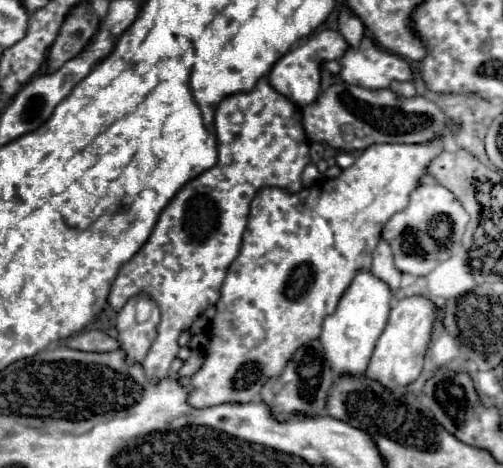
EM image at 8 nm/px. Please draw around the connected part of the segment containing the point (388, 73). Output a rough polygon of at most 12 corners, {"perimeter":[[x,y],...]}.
{"perimeter":[[368,37],[350,47],[338,77],[366,89],[412,81],[410,65]]}

